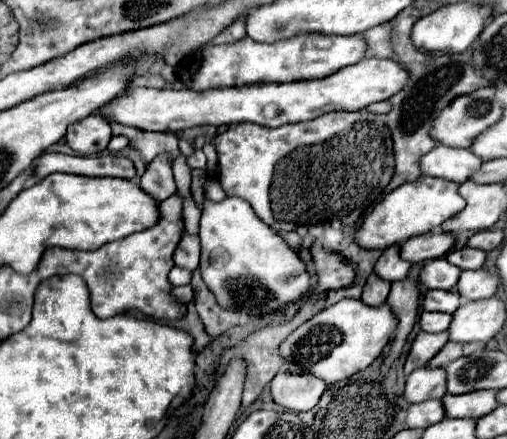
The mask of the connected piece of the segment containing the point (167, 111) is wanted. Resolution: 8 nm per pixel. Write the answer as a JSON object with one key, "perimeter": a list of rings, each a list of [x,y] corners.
{"perimeter":[[[362,59],[354,65],[342,67],[334,75],[328,75],[326,79],[314,79],[314,81],[294,81],[294,83],[262,83],[262,85],[248,85],[248,87],[224,87],[224,89],[210,89],[210,91],[192,91],[192,89],[150,89],[150,87],[138,87],[132,91],[122,93],[120,97],[112,99],[104,109],[100,109],[102,115],[106,115],[108,121],[118,121],[130,127],[138,127],[144,131],[182,131],[196,125],[232,125],[232,123],[258,123],[264,127],[280,127],[284,123],[298,123],[298,121],[310,121],[314,117],[320,117],[330,111],[360,111],[376,101],[386,101],[394,93],[406,85],[408,73],[402,65],[398,65],[392,59]]]}

